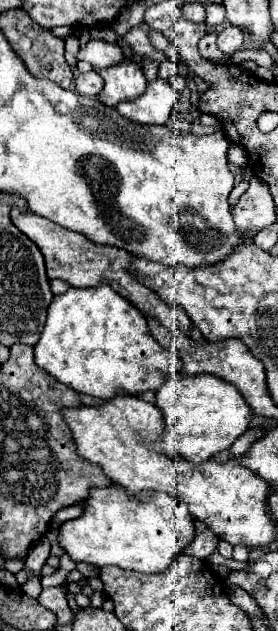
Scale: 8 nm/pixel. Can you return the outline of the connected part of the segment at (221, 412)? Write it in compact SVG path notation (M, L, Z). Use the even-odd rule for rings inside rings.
M182 372L170 376L156 392L156 406L160 408L166 424L160 452L186 458L192 464L202 464L222 450L230 450L234 440L242 436L252 422L252 408L236 386L216 376L184 376Z

